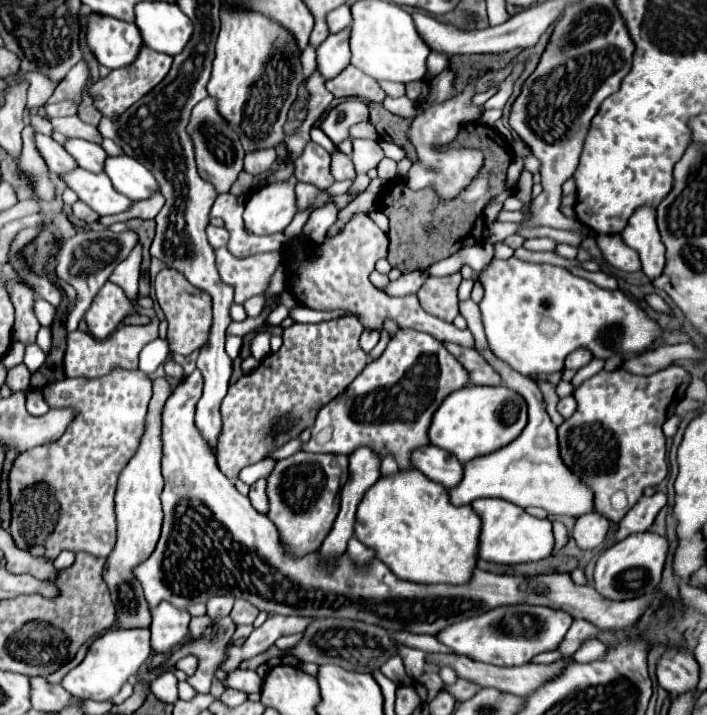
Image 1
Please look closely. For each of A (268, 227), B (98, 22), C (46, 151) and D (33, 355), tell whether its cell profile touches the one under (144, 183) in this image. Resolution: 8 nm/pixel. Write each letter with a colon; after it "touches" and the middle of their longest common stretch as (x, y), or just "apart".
A: apart
B: apart
C: apart
D: apart

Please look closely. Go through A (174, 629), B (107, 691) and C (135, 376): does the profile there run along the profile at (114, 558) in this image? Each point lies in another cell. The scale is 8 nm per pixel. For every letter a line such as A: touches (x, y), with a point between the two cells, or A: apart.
A: touches (151, 617)
B: touches (131, 628)
C: touches (124, 467)

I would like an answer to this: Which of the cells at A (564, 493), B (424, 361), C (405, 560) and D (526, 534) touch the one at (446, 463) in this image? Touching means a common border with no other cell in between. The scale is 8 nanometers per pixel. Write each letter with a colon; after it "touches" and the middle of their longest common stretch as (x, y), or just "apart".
A: touches (460, 480)
B: touches (415, 451)
C: touches (431, 479)
D: apart

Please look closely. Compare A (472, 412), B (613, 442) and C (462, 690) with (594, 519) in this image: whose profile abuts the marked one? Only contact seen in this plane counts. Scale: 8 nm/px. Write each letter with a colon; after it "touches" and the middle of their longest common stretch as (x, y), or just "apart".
A: apart
B: touches (602, 514)
C: apart

